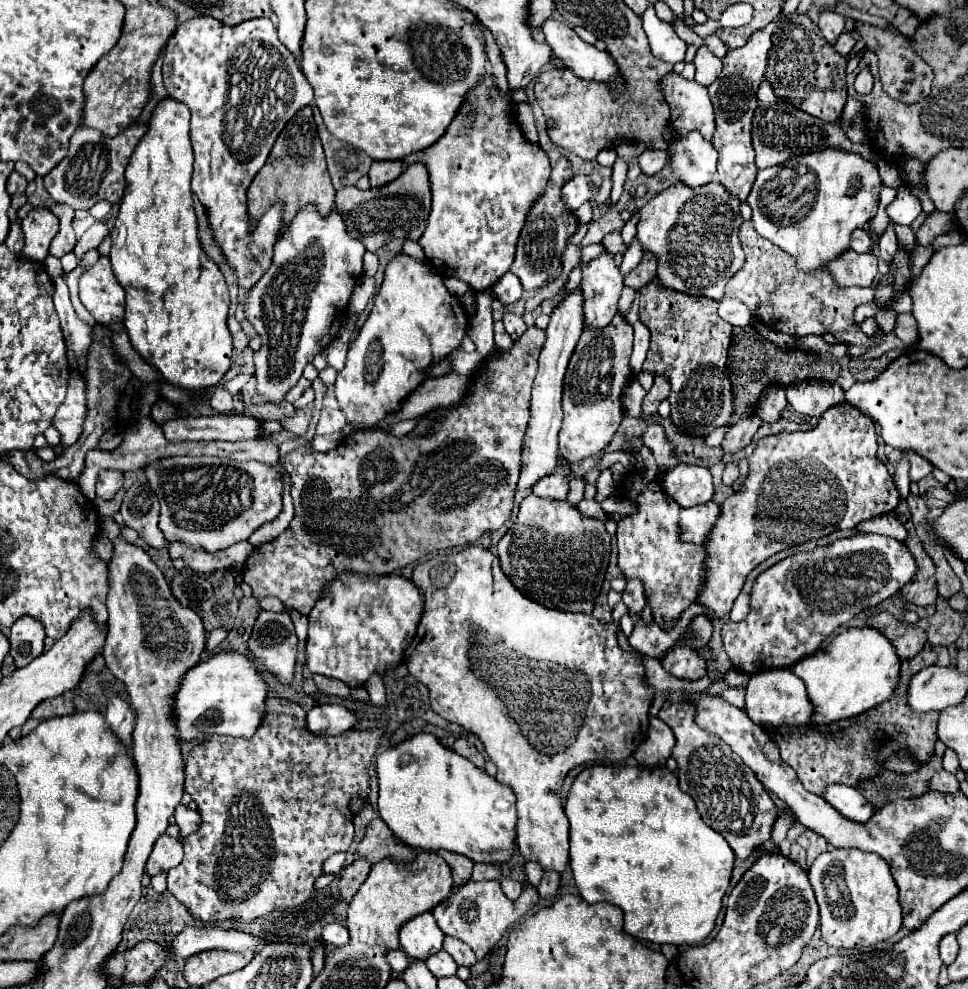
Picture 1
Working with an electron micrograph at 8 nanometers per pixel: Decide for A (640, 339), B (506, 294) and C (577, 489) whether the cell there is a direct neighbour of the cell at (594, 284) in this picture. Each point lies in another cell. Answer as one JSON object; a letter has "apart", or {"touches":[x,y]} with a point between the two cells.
{"A":"apart","B":"apart","C":"apart"}

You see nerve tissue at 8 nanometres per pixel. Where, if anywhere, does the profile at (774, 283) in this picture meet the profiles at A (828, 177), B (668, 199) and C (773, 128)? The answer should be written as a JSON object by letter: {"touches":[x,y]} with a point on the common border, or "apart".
{"A":{"touches":[784,251]},"B":{"touches":[743,261]},"C":"apart"}

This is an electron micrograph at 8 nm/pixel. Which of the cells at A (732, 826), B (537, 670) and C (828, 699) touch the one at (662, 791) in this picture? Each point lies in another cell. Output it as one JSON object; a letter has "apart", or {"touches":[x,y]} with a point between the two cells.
{"A":{"touches":[702,818]},"B":{"touches":[568,832]},"C":"apart"}

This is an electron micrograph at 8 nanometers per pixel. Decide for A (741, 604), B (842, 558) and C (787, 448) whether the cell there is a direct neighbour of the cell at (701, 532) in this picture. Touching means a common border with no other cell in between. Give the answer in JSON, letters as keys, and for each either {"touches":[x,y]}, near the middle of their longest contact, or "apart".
{"A":"apart","B":"apart","C":{"touches":[714,525]}}

